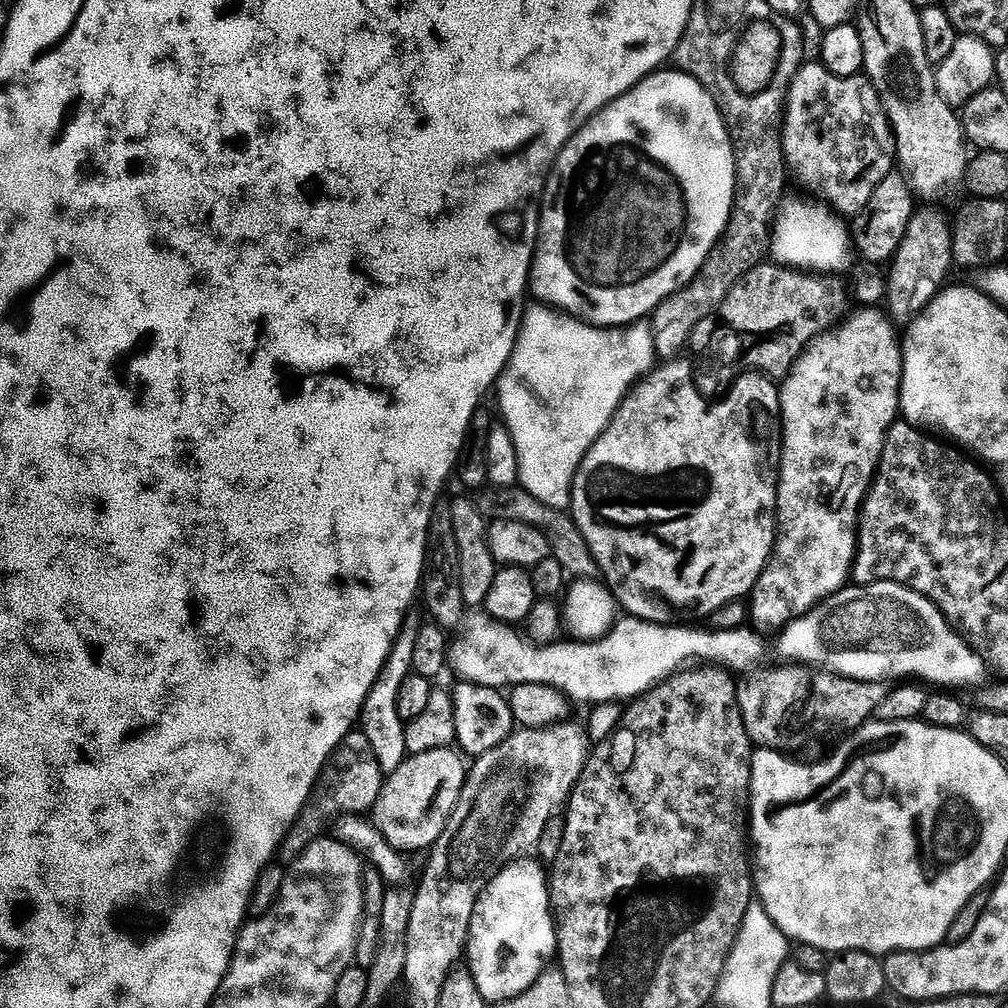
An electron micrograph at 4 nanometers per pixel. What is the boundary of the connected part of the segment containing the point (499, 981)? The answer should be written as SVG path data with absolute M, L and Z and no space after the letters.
M521 858L501 868L485 883L474 906L466 962L487 1002L511 1000L526 991L545 967L544 959L557 949L550 886L545 873L540 873L541 865L536 864Z

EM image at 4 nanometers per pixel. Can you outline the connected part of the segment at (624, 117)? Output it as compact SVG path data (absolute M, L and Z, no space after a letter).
M657 70L652 75L639 80L635 86L626 94L619 96L617 100L607 104L601 108L588 123L581 126L576 133L568 139L568 145L560 151L554 165L554 175L551 177L550 183L545 187L543 197L540 201L540 235L536 242L536 254L532 257L532 274L530 277L530 292L539 303L555 308L561 312L567 312L570 316L584 321L585 324L594 324L602 328L614 328L617 326L627 326L643 321L645 318L651 317L662 301L670 298L675 292L679 292L684 285L691 282L696 275L699 274L701 266L708 261L708 256L716 249L720 239L724 237L724 231L728 229L728 223L732 217L732 208L736 205L736 149L732 147L732 134L728 130L728 125L724 122L724 115L720 113L720 107L716 105L716 99L707 92L698 81L690 74L679 70Z

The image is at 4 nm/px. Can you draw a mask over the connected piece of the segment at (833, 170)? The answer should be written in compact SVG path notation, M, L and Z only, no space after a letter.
M819 62L801 64L788 84L780 133L784 143L784 162L794 180L797 180L806 191L821 196L828 204L833 204L841 212L839 215L844 218L855 218L863 213L878 182L893 175L894 165L897 163L896 137L892 135L892 126L888 123L884 107L878 106L879 101L878 94L868 81L867 75L835 76Z

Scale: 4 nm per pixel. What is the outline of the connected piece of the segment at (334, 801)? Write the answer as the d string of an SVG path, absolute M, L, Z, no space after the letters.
M359 730L344 735L342 742L338 742L332 756L325 762L320 779L312 790L312 797L285 834L278 849L279 863L284 866L295 864L296 859L315 840L321 839L341 817L371 813L380 797L385 779L386 774L378 766L378 758L374 758L374 746L370 746L370 738L366 738L366 734Z

